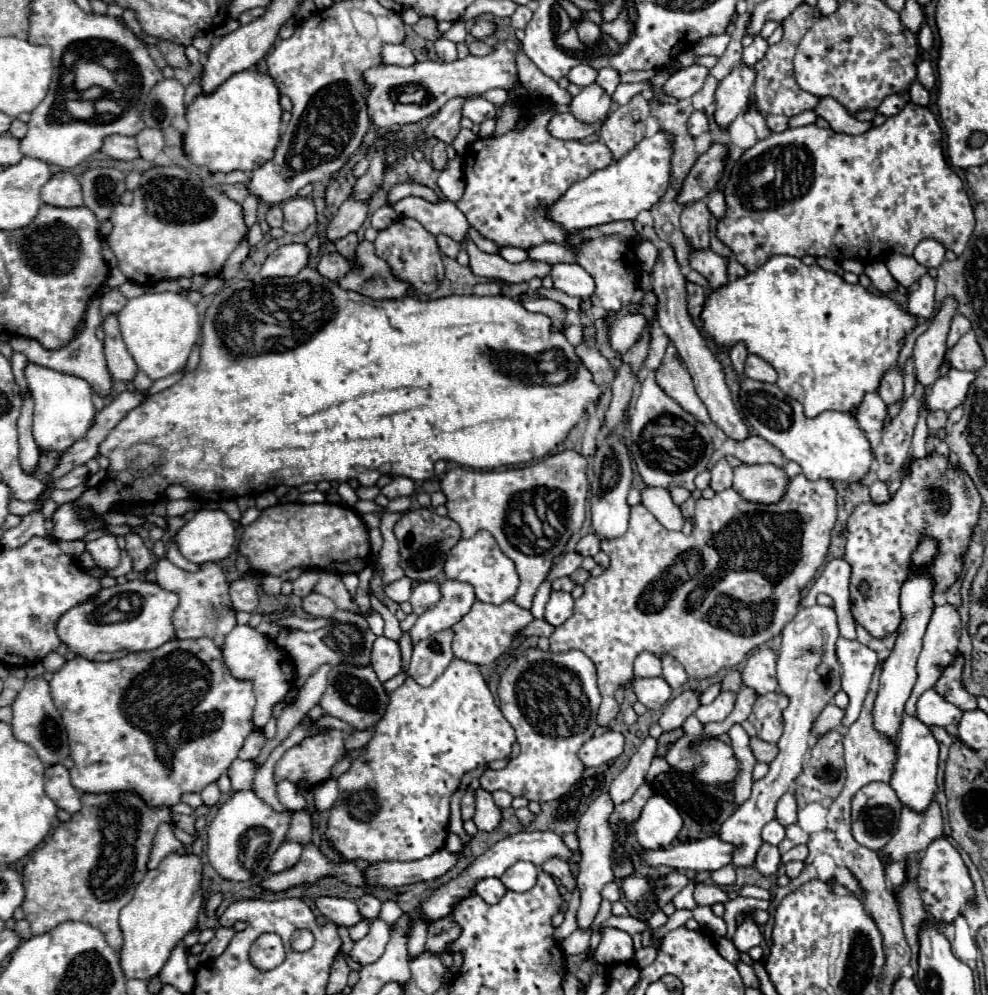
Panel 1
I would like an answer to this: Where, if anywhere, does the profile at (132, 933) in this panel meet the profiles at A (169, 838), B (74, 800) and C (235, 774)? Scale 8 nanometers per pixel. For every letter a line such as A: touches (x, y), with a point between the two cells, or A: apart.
A: touches (166, 856)
B: apart
C: apart

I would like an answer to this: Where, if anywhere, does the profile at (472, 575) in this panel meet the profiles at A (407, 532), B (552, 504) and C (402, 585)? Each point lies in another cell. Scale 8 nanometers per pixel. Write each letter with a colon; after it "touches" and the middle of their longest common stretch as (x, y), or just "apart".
A: touches (446, 556)
B: touches (502, 553)
C: apart

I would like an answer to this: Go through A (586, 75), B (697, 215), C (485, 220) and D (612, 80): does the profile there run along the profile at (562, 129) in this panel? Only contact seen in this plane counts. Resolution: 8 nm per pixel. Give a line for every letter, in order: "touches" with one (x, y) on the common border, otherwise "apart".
A: apart
B: apart
C: touches (557, 137)
D: apart

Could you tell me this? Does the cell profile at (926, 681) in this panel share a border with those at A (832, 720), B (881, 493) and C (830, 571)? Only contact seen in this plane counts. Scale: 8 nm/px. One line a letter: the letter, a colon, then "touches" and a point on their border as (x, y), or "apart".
A: apart
B: apart
C: apart

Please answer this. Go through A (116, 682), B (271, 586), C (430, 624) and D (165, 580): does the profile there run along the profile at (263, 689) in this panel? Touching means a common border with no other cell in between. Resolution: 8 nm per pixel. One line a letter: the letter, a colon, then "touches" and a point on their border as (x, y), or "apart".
A: touches (242, 678)
B: apart
C: apart
D: touches (226, 635)

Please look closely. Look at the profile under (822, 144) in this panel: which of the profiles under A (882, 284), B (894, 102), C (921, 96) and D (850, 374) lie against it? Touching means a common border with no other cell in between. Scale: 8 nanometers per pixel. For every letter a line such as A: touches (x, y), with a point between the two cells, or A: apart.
A: touches (875, 260)
B: touches (899, 111)
C: touches (918, 104)
D: touches (774, 255)

